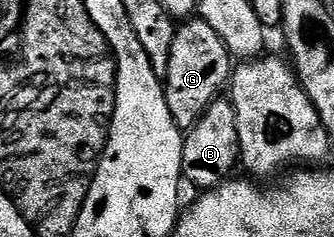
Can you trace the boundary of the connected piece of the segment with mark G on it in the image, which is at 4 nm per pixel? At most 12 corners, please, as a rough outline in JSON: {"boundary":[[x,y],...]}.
{"boundary":[[198,19],[175,30],[165,92],[192,129],[228,88],[233,58]]}

